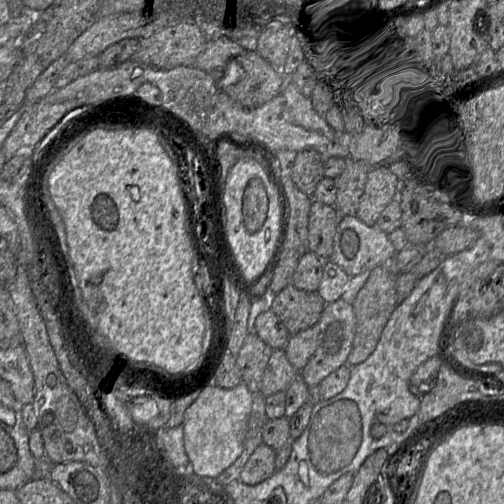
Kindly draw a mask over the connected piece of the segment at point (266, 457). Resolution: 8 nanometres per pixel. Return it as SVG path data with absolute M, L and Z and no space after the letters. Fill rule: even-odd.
M261 443L249 457L240 474L240 480L247 485L256 485L275 473L276 451Z

